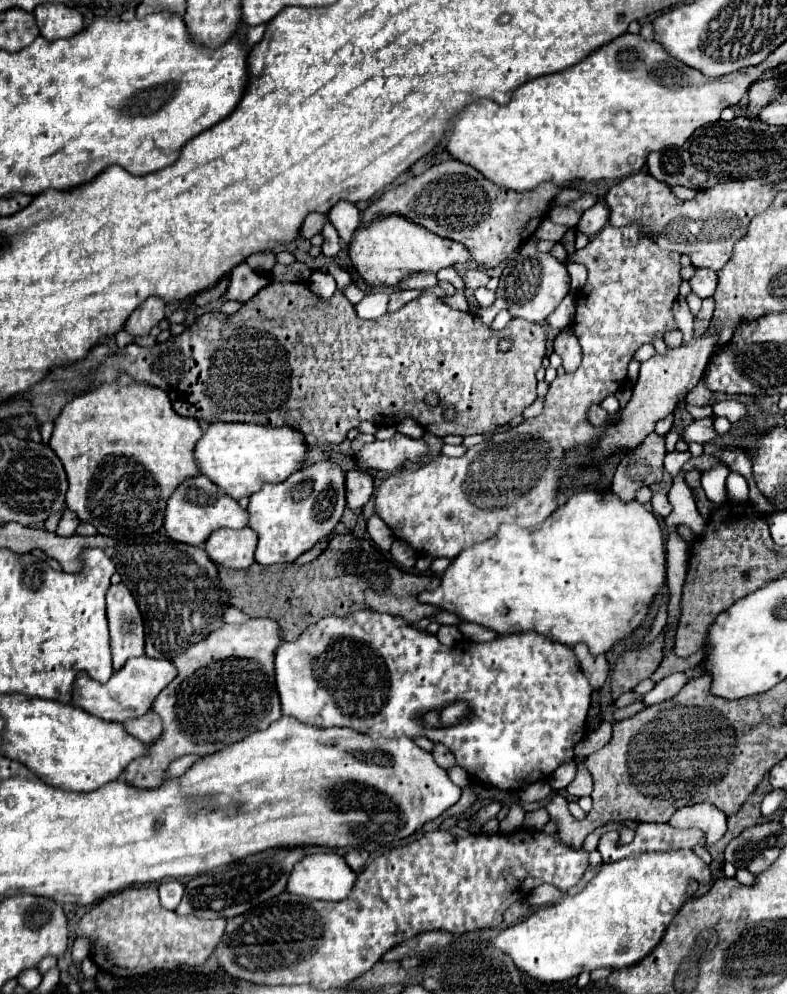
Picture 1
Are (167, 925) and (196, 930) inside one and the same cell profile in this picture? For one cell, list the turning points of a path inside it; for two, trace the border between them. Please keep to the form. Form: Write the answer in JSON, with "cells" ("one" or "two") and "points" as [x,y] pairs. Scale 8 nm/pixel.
{"cells":"one","points":[[182,927]]}

